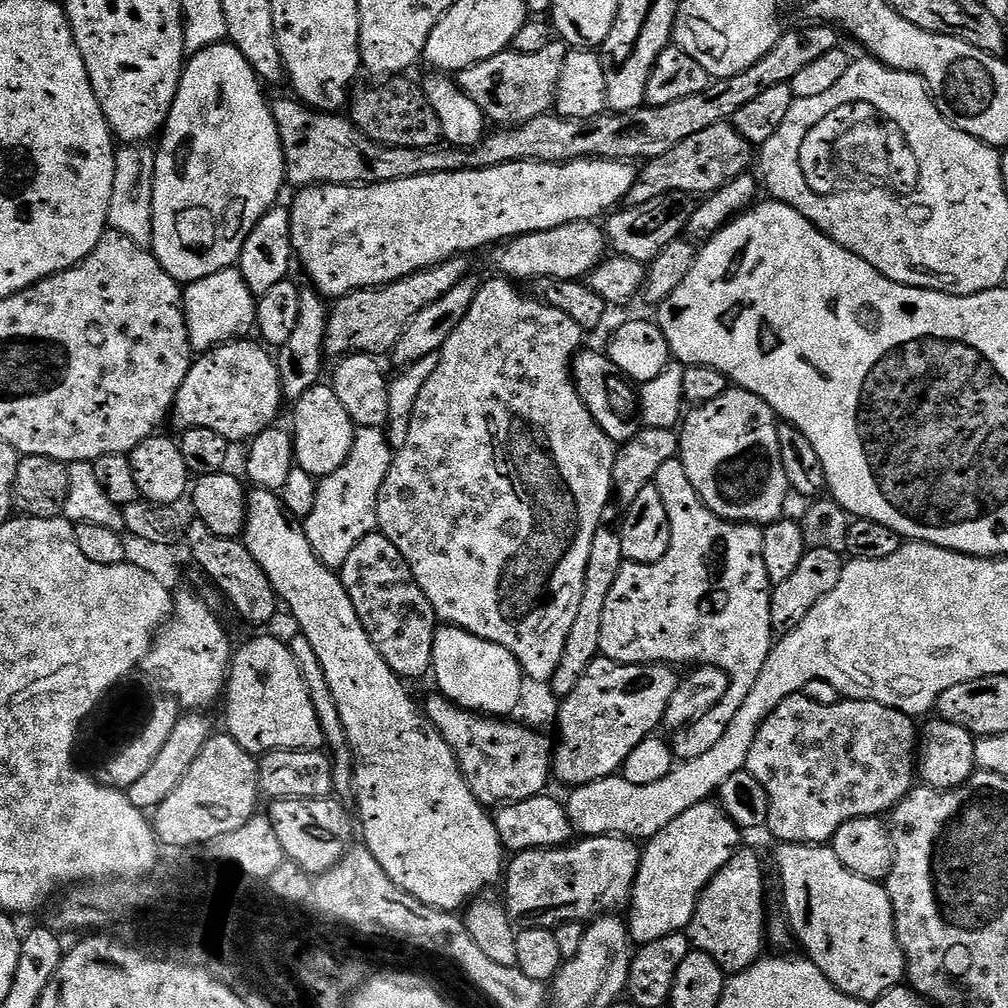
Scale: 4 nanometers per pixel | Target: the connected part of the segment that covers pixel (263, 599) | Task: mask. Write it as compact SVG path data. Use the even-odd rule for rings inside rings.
M193 519L186 528L186 541L192 551L192 564L200 567L210 579L216 583L216 588L224 592L228 604L248 624L268 624L276 616L278 597L270 578L266 578L266 570L254 562L254 554L245 546L243 539L222 538L215 536L198 519Z

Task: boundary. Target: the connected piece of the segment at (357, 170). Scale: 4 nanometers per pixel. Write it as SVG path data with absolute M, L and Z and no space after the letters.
M819 22L805 23L805 28L791 28L789 27L778 38L778 42L774 46L774 50L770 50L770 54L766 54L762 58L758 58L758 62L754 62L754 66L750 66L746 70L742 70L742 74L734 74L730 78L722 78L721 80L713 79L706 90L702 90L702 94L694 94L690 98L682 98L682 102L670 102L670 106L658 106L657 108L643 107L636 108L632 112L608 112L601 114L594 118L566 118L559 114L549 114L547 116L539 116L534 118L526 124L517 124L515 126L500 126L495 130L489 131L484 139L474 148L453 148L451 146L437 146L434 148L395 148L394 146L386 146L374 142L368 137L361 128L357 128L352 123L351 119L344 114L333 114L331 112L318 112L314 108L308 107L307 104L301 102L299 99L291 98L292 100L275 100L271 101L272 113L276 119L276 125L280 131L280 141L284 147L284 175L289 185L293 184L293 189L299 190L301 188L311 188L313 184L350 184L353 186L363 186L365 184L381 184L382 182L390 182L391 180L405 180L406 178L414 178L415 176L429 176L435 172L465 172L468 168L493 168L494 166L502 166L509 164L515 160L537 160L543 164L565 164L566 162L574 162L575 160L622 160L625 162L647 162L658 158L662 154L666 154L666 150L674 150L674 146L678 146L678 142L683 142L686 138L691 138L693 134L698 134L698 130L706 130L706 126L714 126L723 120L731 121L734 114L738 114L738 110L742 110L742 106L746 106L746 102L751 102L754 98L759 98L765 90L770 90L770 86L778 86L779 84L791 84L792 79L796 77L802 70L802 66L810 66L810 62L815 62L817 58L822 58L822 54L830 54L830 50L841 47L842 39L841 33L833 28L831 24L821 24Z

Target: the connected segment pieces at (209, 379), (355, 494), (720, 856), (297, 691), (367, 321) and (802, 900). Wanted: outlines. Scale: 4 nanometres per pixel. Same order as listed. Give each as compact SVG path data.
M252 338L231 340L229 344L211 348L210 351L193 359L192 368L186 374L186 382L182 382L182 390L178 390L176 404L172 407L171 419L176 420L177 429L205 428L222 434L222 438L229 442L236 440L250 442L258 434L262 434L262 430L273 427L279 421L276 419L280 416L280 404L283 405L285 399L276 357L267 347L253 340Z
M357 427L353 448L346 462L317 483L314 510L303 517L302 523L314 554L328 568L340 569L346 558L350 558L350 550L354 550L362 538L377 531L378 494L382 490L382 482L386 482L393 455L384 428Z
M716 802L690 806L686 814L678 814L670 826L651 836L643 845L632 899L626 908L631 943L649 944L675 932L684 932L694 918L702 890L741 847L740 836L742 829Z
M256 636L244 645L235 649L226 681L226 699L224 704L224 720L228 723L227 735L242 746L242 750L253 754L277 752L278 750L320 750L325 747L322 726L318 726L318 714L314 710L314 702L310 702L310 694L306 690L306 682L300 673L298 662L294 662L294 654L287 643L275 640L272 636Z
M467 255L452 256L440 264L430 266L426 270L418 270L406 278L393 284L384 284L380 288L363 288L339 297L331 305L326 326L324 350L329 357L343 358L353 354L379 357L380 352L391 353L398 338L430 306L430 302L438 302L442 294L450 294L458 282L469 279Z
M780 844L777 849L776 872L780 875L780 896L784 899L783 915L794 940L804 947L803 955L812 960L831 984L847 996L875 1002L897 987L905 979L906 969L887 887L846 870L846 866L838 862L838 854L834 854L831 846Z

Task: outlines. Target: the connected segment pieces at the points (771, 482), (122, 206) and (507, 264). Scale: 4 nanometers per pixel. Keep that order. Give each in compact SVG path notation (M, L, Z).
M730 386L710 402L695 405L691 411L683 417L678 432L678 458L686 470L686 478L690 478L690 486L694 486L704 505L734 524L767 526L781 519L785 515L784 507L788 504L790 489L786 470L782 467L782 450L778 450L776 411L762 398L758 398L758 394L750 394L745 388L735 386Z
M124 144L116 149L114 166L114 190L110 194L108 228L118 234L126 234L130 242L151 249L154 238L154 170L156 148L143 144Z
M579 220L501 243L495 249L496 268L500 271L497 273L513 282L531 282L541 276L559 280L584 280L606 256L606 232L598 225L599 223L590 220Z

